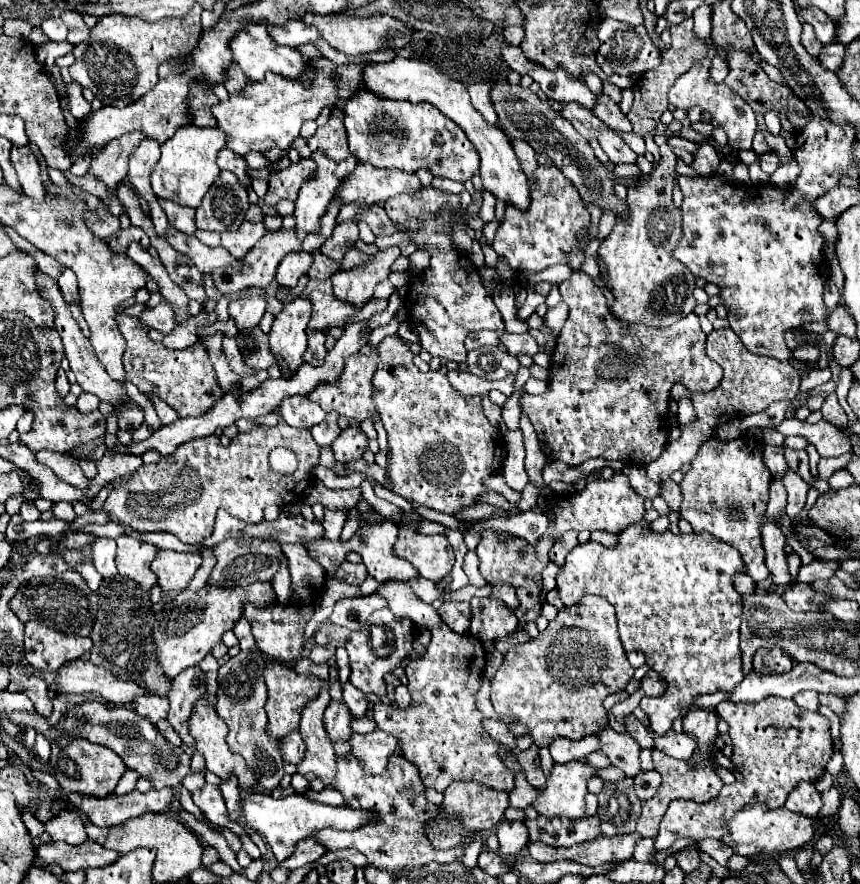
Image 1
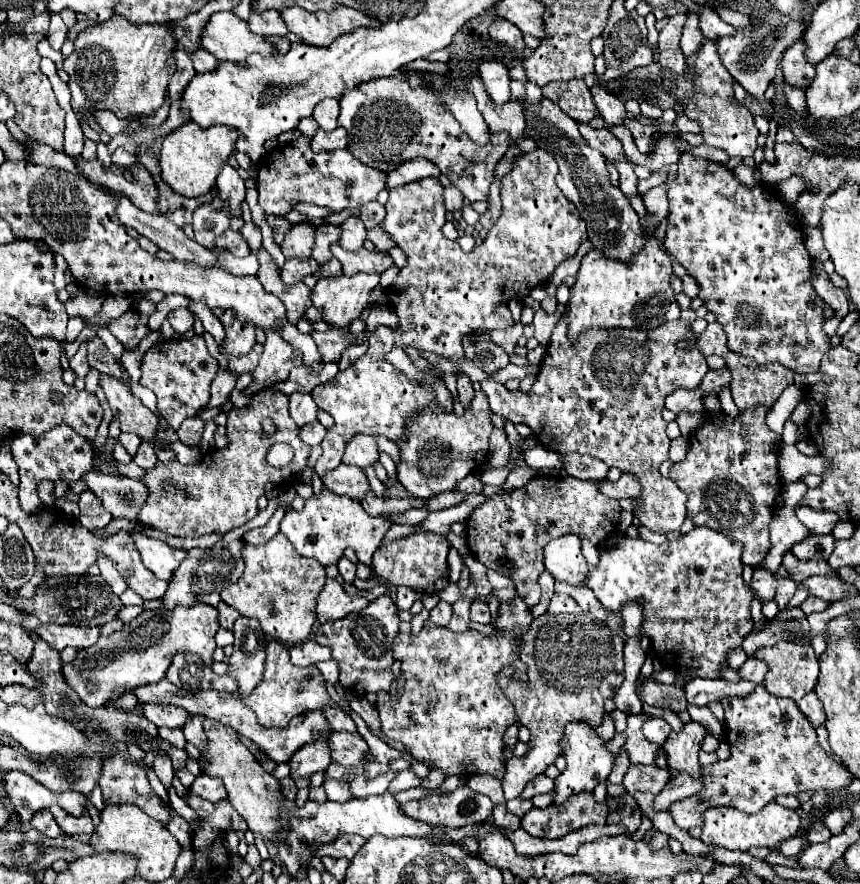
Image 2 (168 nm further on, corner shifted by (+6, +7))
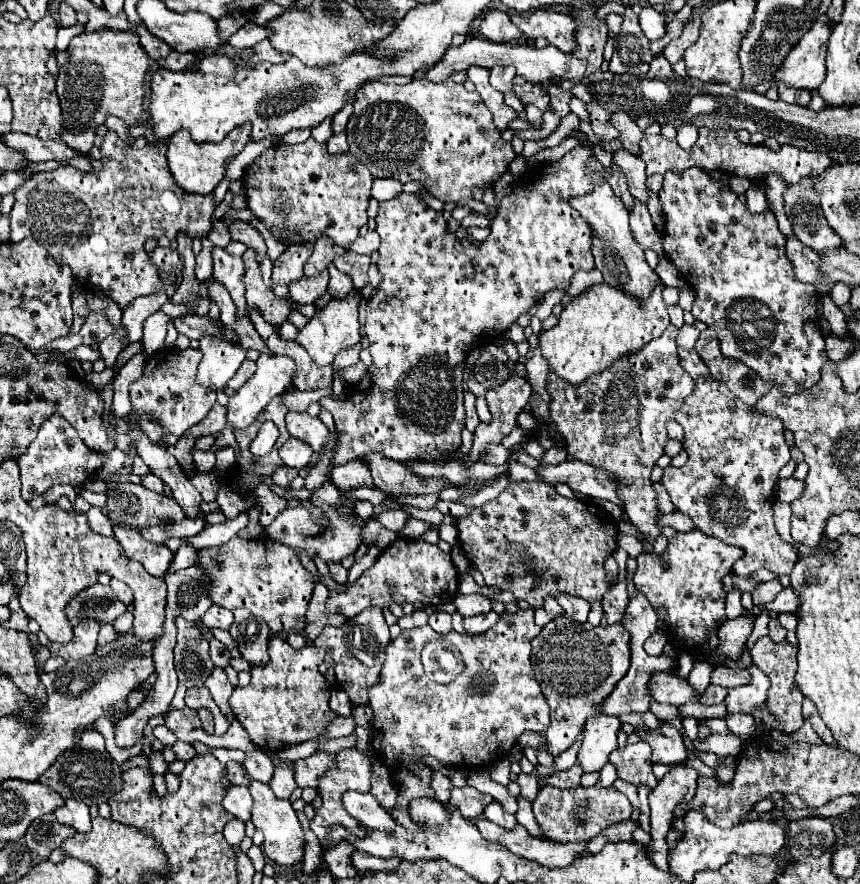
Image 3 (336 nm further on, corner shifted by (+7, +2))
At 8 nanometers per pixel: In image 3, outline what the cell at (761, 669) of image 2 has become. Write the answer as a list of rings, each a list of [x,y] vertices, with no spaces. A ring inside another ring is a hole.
[[[719,665],[711,673],[711,683],[731,689],[731,687],[749,685],[751,683],[751,675],[749,675],[749,671],[745,667],[725,667],[725,665]]]

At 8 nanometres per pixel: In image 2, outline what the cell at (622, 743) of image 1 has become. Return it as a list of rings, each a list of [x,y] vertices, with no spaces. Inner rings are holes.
[[[630,714],[628,716],[628,740],[624,744],[630,762],[634,764],[654,764],[656,754],[660,752],[660,748],[656,748],[656,744],[652,744],[650,740],[646,740],[646,736],[642,736],[642,724],[644,720],[648,720],[650,714]]]

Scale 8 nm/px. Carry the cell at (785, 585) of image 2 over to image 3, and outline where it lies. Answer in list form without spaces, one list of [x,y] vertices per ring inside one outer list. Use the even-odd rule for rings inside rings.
[[[773,579],[773,581],[767,581],[767,583],[761,583],[751,595],[753,595],[753,603],[759,607],[759,605],[767,605],[767,603],[771,603],[775,597],[777,597],[777,593],[779,591],[783,591],[783,585],[777,581],[777,579]]]

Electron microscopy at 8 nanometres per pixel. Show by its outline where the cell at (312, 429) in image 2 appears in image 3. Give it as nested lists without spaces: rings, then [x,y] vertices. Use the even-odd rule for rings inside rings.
[[[291,437],[281,449],[279,449],[279,455],[283,459],[283,463],[287,467],[295,467],[295,469],[303,469],[309,465],[311,461],[311,455],[313,455],[313,449],[311,445],[307,445],[305,441],[299,441],[297,437]]]

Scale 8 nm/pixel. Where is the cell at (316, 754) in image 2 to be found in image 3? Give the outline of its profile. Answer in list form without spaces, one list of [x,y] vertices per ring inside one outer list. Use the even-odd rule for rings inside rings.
[[[271,755],[271,761],[275,763],[275,775],[269,781],[273,793],[279,799],[289,799],[289,795],[293,793],[293,789],[297,787],[295,783],[295,767],[293,761],[283,761],[277,755]]]

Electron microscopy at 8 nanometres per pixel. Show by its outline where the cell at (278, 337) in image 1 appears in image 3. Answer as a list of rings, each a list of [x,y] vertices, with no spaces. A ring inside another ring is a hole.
[[[261,353],[259,359],[257,359],[257,371],[255,371],[255,375],[227,403],[227,421],[231,423],[231,427],[233,429],[245,429],[245,427],[249,427],[255,421],[255,417],[259,415],[259,411],[275,395],[283,395],[287,391],[287,387],[291,385],[293,373],[295,373],[295,361],[291,361],[291,357],[273,355],[273,353]]]

